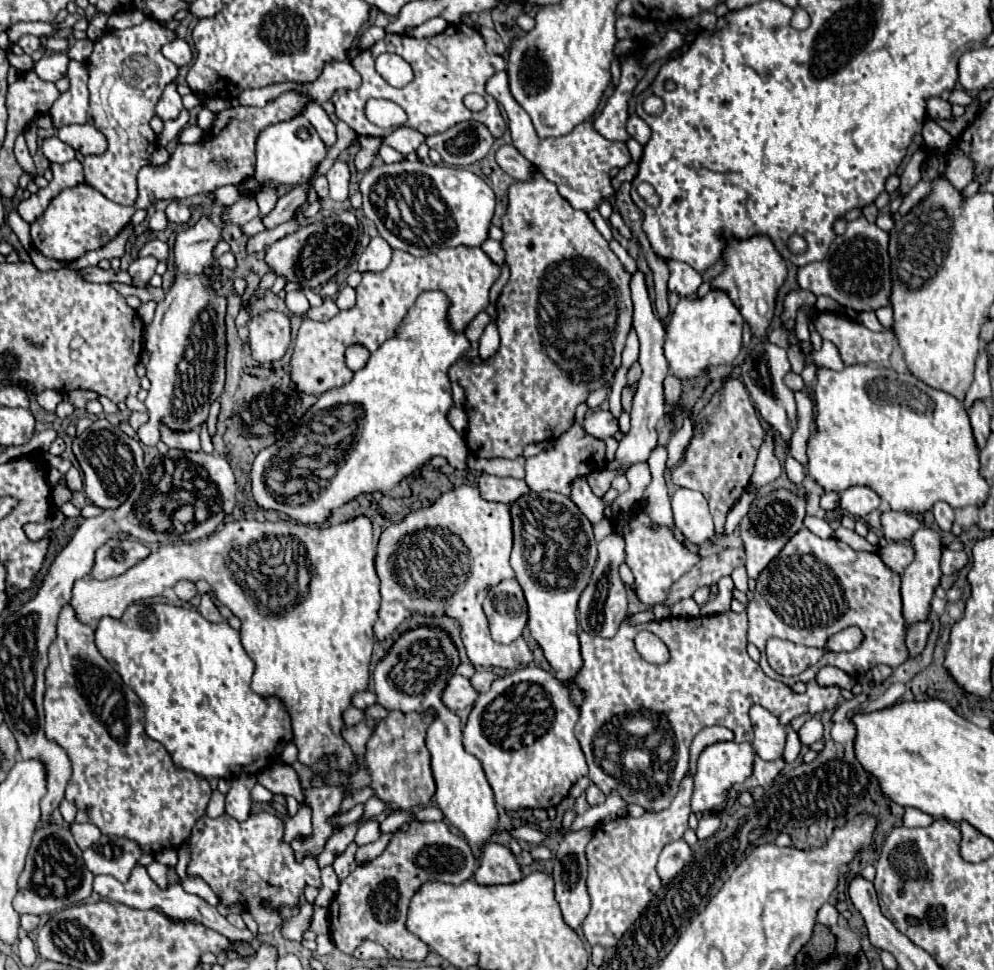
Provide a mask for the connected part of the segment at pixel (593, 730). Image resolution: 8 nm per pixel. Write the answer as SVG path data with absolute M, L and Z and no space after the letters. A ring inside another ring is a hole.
M725 612L725 614L697 616L697 618L665 618L665 620L659 620L659 622L655 620L655 622L647 622L647 624L629 624L629 620L625 618L623 624L619 626L619 632L617 632L613 638L589 636L589 634L581 632L581 634L579 634L579 640L581 640L583 666L581 666L581 670L575 674L573 684L577 684L577 686L583 690L583 704L581 704L581 718L579 718L577 726L575 726L575 736L577 736L577 740L581 742L581 748L583 748L583 752L585 752L587 766L589 766L589 778L591 778L591 782L593 782L603 794L609 794L611 790L617 790L625 800L627 800L627 796L629 796L629 798L633 798L635 802L639 802L647 812L651 812L651 810L663 810L663 808L667 808L667 806L671 804L673 796L675 796L677 790L679 790L679 782L683 780L683 776L687 774L687 768L689 768L689 746L691 746L691 740L693 740L695 734L701 732L703 728L719 724L719 726L729 728L729 730L735 734L735 742L751 742L754 739L753 727L751 720L749 720L749 708L751 708L751 704L761 704L761 706L767 708L771 714L775 714L775 716L781 720L783 726L789 726L791 720L793 720L795 716L799 716L799 714L805 714L805 712L817 714L817 712L823 712L823 710L835 710L835 704L837 704L837 698L839 698L839 688L821 688L817 682L813 682L813 684L809 684L809 688L807 688L805 694L795 694L795 692L793 692L789 686L785 686L783 682L775 682L775 680L771 680L769 676L765 676L765 672L761 670L761 666L759 666L755 660L751 660L749 654L747 654L747 614L745 614L745 612L741 612L741 614L737 614L737 612ZM641 630L649 630L649 632L653 632L655 636L659 636L659 638L665 642L665 646L669 648L669 656L671 656L669 662L665 662L665 664L651 664L651 662L645 662L645 660L641 658L641 654L635 650L635 644L633 644L633 638L635 638ZM639 708L641 708L641 710L649 710L649 712L663 714L663 716L669 720L669 724L671 724L671 730L673 730L673 736L675 736L675 748L673 748L675 758L667 758L667 760L665 760L665 766L663 766L663 764L657 764L657 760L653 758L653 754L651 754L651 752L645 752L645 750L637 750L637 748L631 748L631 752L629 752L627 748L617 748L617 750L615 750L615 748L611 746L611 740L607 740L607 736L603 736L603 726L605 726L607 722L611 722L615 716L625 716L625 714L631 714L633 710L639 710Z

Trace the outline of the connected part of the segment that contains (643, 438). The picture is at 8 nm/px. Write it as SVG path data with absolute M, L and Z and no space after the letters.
M637 272L631 278L631 298L633 298L633 306L635 306L633 326L635 326L639 342L641 342L641 352L639 352L641 378L637 382L633 404L631 404L631 430L629 430L627 438L623 438L619 442L615 460L609 464L609 470L615 470L615 468L625 468L627 470L633 462L645 462L649 458L649 454L657 446L657 422L665 414L663 380L665 380L665 376L669 372L669 366L667 366L667 360L663 356L663 324L653 312L653 306L651 306L651 300L649 300L649 294L647 294L647 288L645 288L645 280L643 280L641 272Z

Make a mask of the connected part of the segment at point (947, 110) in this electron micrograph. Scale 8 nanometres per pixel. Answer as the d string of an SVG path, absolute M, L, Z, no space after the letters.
M931 98L927 100L927 110L943 110L943 114L939 112L933 112L933 118L945 118L945 120L953 120L953 114L951 114L951 104L947 100L941 100L941 98Z

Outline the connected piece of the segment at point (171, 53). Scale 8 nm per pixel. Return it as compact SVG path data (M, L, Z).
M175 38L173 42L169 42L169 44L163 46L163 56L169 58L173 64L177 64L181 68L181 66L185 66L185 64L191 62L193 52L191 52L191 48L189 48L189 44L185 40Z

